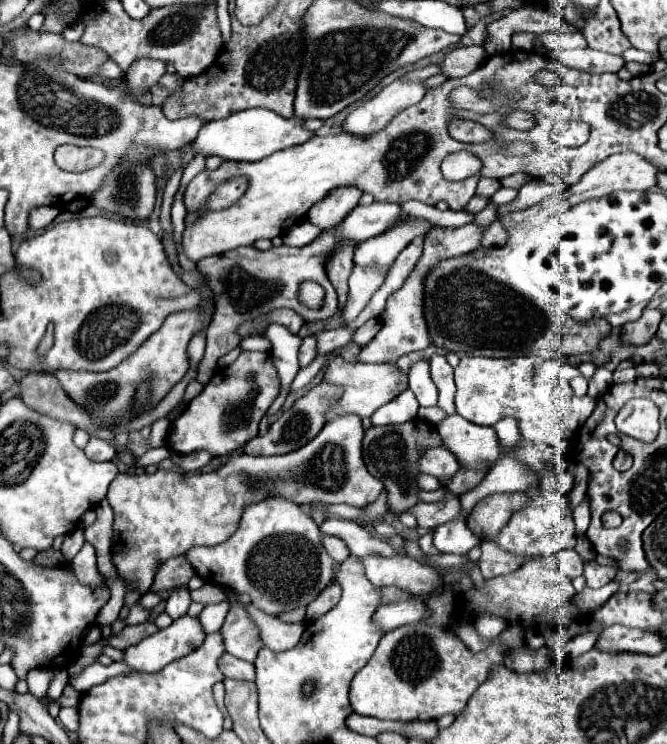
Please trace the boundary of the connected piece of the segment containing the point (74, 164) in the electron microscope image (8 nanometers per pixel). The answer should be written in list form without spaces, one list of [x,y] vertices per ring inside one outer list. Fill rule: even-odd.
[[[62,145],[56,149],[56,163],[64,171],[86,171],[96,167],[102,159],[104,159],[104,153],[92,147]]]

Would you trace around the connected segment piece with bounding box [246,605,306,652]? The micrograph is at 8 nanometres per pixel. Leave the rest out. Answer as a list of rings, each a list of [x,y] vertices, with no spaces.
[[[246,605],[246,609],[252,615],[252,619],[256,621],[256,625],[260,627],[264,645],[274,652],[286,651],[295,647],[305,631],[304,623],[284,623],[278,617],[258,611],[254,605]]]

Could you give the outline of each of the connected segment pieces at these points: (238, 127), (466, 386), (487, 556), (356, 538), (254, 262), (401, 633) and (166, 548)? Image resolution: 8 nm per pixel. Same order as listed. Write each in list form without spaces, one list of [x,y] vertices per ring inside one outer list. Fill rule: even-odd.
[[[244,109],[226,119],[208,121],[194,139],[194,151],[206,157],[218,155],[226,161],[258,161],[276,151],[302,145],[312,137],[314,133],[304,127],[304,121],[300,117],[286,119],[270,109]]]
[[[548,349],[510,358],[465,355],[454,371],[456,411],[476,425],[494,425],[504,417],[514,417],[524,435],[520,443],[526,441],[552,447],[570,445],[590,413],[572,413],[572,389],[570,385],[558,385],[559,369],[566,359]]]
[[[482,541],[482,557],[478,561],[484,579],[492,579],[496,575],[505,575],[518,569],[525,560],[522,557],[508,555],[494,541]]]
[[[328,517],[320,525],[320,531],[322,531],[322,535],[332,535],[332,537],[342,539],[348,545],[350,553],[356,557],[364,557],[364,555],[392,557],[392,555],[396,555],[396,551],[392,549],[392,545],[388,541],[374,537],[368,527],[364,527],[356,521]]]
[[[324,231],[320,233],[310,245],[304,247],[274,247],[270,251],[258,251],[254,247],[238,247],[222,255],[206,257],[198,263],[198,271],[208,277],[208,283],[214,291],[214,317],[206,331],[206,353],[204,359],[198,365],[198,381],[202,385],[208,385],[212,379],[212,373],[218,369],[218,359],[226,353],[230,353],[234,347],[240,345],[242,337],[238,335],[238,327],[242,323],[254,321],[260,315],[266,315],[274,309],[288,307],[302,315],[304,321],[316,321],[316,319],[328,319],[338,311],[338,295],[332,283],[326,275],[326,261],[328,257],[338,251],[344,245],[356,247],[356,241],[342,237],[340,231]],[[302,281],[316,281],[322,283],[326,289],[324,307],[318,311],[312,311],[298,301],[298,285]]]
[[[424,621],[386,633],[372,659],[352,679],[350,705],[354,713],[392,721],[430,721],[444,713],[458,715],[470,695],[490,677],[492,667],[504,665],[502,645],[472,653],[456,635]]]
[[[348,413],[328,421],[318,437],[286,455],[232,455],[226,465],[210,473],[182,475],[168,469],[134,477],[120,473],[106,495],[114,511],[110,557],[116,571],[144,595],[166,559],[180,557],[198,545],[208,547],[228,541],[238,529],[246,505],[262,501],[262,497],[274,495],[298,505],[320,501],[366,507],[374,503],[384,485],[368,473],[362,461],[362,433],[362,419]]]

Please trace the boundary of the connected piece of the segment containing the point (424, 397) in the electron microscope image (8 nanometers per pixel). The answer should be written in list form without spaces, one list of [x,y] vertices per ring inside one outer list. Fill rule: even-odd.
[[[428,359],[416,361],[408,371],[408,379],[410,379],[410,391],[416,395],[420,407],[434,407],[438,401],[438,389],[430,377]]]

